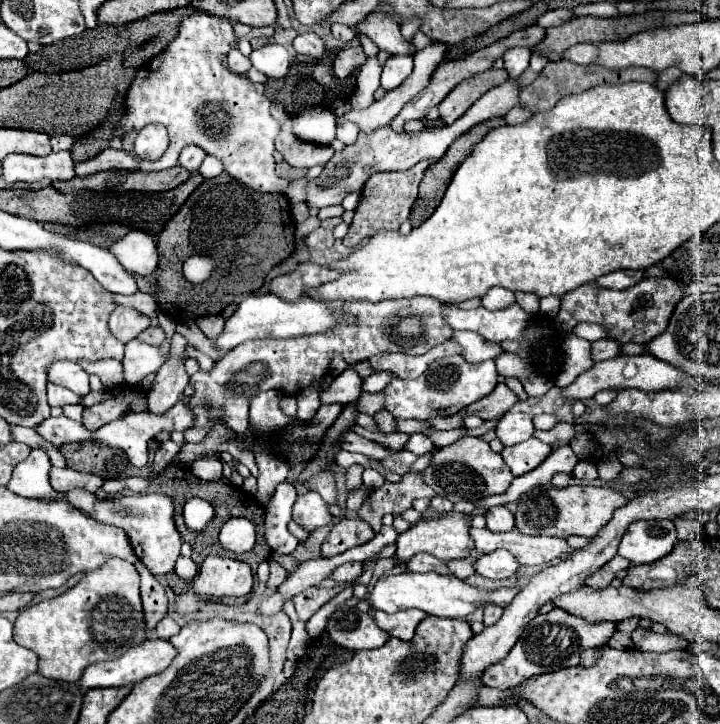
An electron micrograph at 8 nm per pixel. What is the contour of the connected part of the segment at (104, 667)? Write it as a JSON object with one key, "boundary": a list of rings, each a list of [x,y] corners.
{"boundary":[[[146,640],[140,646],[134,646],[132,650],[128,650],[124,656],[110,660],[110,662],[96,662],[94,666],[88,666],[80,678],[80,686],[86,690],[92,688],[120,688],[120,686],[134,686],[138,682],[142,682],[148,676],[160,674],[162,670],[168,668],[168,662],[172,662],[172,658],[176,656],[176,650],[172,648],[170,642],[166,640]]]}

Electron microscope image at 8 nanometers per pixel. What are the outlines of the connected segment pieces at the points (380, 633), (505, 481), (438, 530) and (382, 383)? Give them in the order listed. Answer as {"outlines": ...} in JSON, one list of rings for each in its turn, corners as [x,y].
{"outlines":[[[[342,608],[332,614],[328,620],[328,636],[348,650],[366,650],[380,648],[388,642],[388,632],[376,626],[376,620],[368,612],[360,612],[356,608]]],[[[460,438],[458,442],[444,446],[424,470],[424,482],[450,502],[456,502],[460,498],[478,502],[494,494],[504,494],[512,480],[514,476],[502,460],[502,454],[492,452],[488,442],[484,442],[482,438]]],[[[452,512],[452,514],[448,514],[444,518],[438,518],[438,520],[426,520],[426,522],[420,520],[412,528],[402,532],[400,538],[396,540],[396,558],[402,564],[406,564],[418,552],[432,554],[432,556],[436,556],[444,562],[458,560],[458,558],[468,558],[474,550],[474,542],[468,534],[468,528],[470,528],[470,522],[466,522],[460,512]]],[[[374,372],[368,380],[362,382],[362,392],[380,392],[388,386],[390,380],[394,380],[396,376],[392,372]]]]}

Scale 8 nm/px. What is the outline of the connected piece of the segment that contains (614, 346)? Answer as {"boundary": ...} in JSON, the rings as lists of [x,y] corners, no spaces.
{"boundary":[[[604,338],[604,340],[592,342],[592,358],[596,362],[620,356],[620,350],[622,350],[622,344],[616,342],[616,340],[612,340],[612,338]]]}

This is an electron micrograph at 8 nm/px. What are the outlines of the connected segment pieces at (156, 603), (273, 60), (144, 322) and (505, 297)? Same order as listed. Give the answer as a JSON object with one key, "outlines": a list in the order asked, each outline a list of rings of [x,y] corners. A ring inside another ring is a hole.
{"outlines":[[[[138,560],[136,570],[140,572],[142,584],[140,584],[140,594],[142,594],[142,604],[144,604],[144,618],[146,618],[146,628],[152,630],[164,616],[168,610],[168,596],[166,596],[166,588],[156,580],[156,576],[146,570],[146,566]]],[[[266,44],[250,54],[252,66],[268,78],[284,78],[290,68],[290,54],[280,44]]],[[[116,304],[116,310],[108,318],[110,332],[124,344],[130,342],[132,338],[136,338],[148,326],[150,326],[150,318],[148,316],[144,316],[136,308],[122,306],[122,304]]],[[[490,288],[486,292],[486,296],[482,296],[482,306],[490,308],[490,310],[510,306],[512,302],[514,302],[514,292],[506,290],[506,288]]]]}

